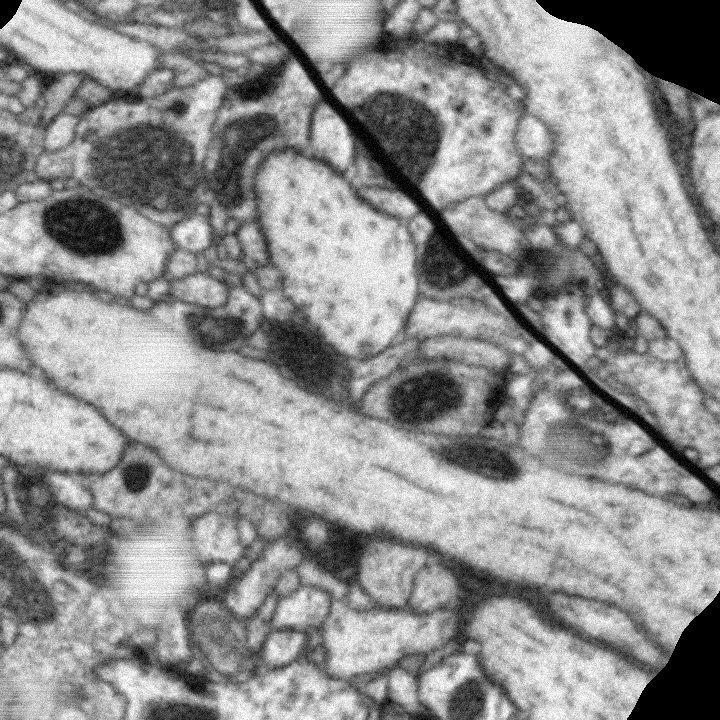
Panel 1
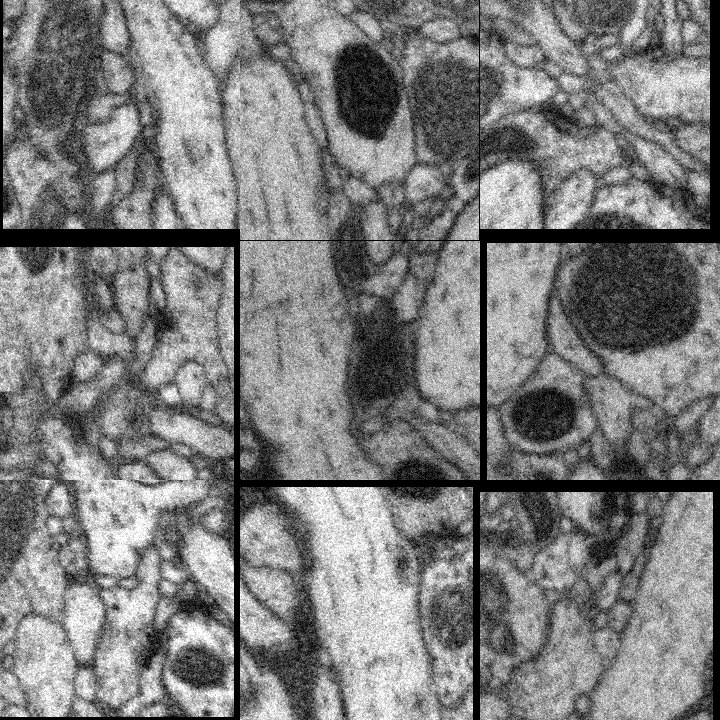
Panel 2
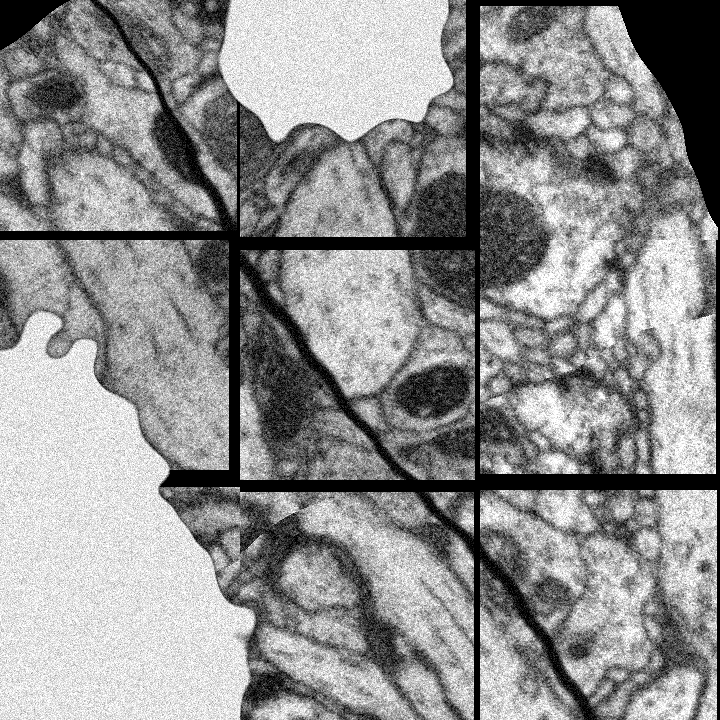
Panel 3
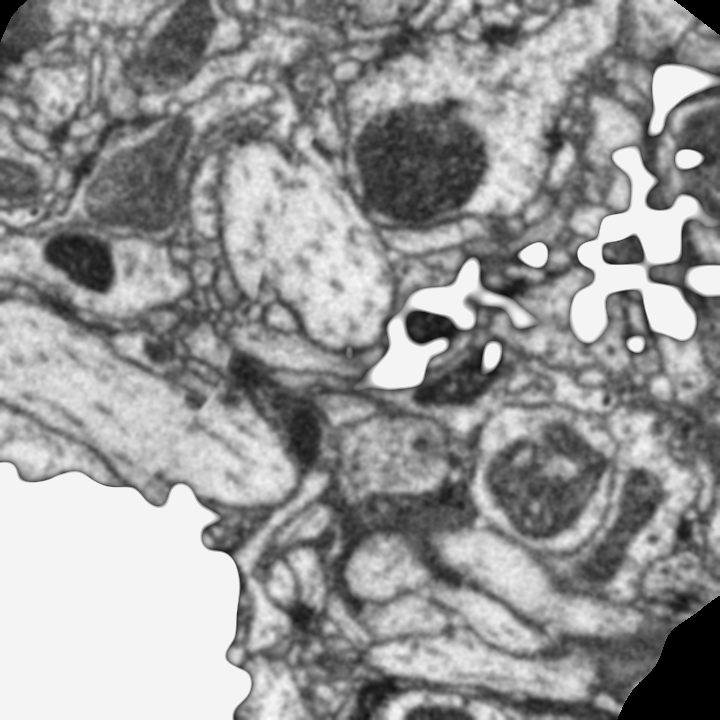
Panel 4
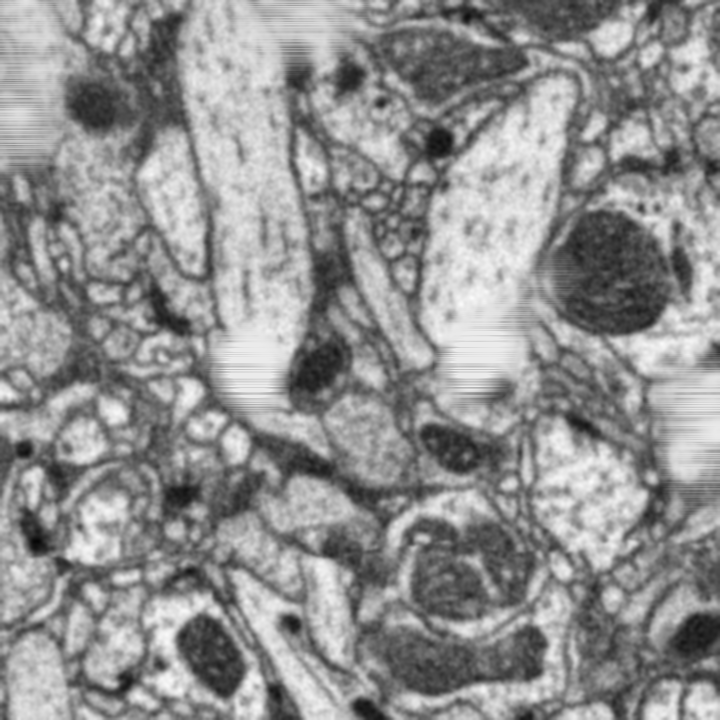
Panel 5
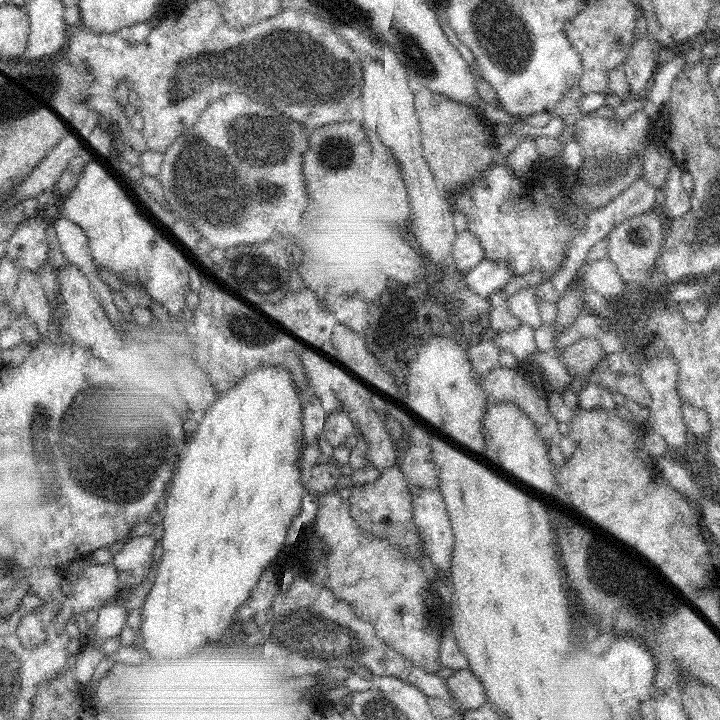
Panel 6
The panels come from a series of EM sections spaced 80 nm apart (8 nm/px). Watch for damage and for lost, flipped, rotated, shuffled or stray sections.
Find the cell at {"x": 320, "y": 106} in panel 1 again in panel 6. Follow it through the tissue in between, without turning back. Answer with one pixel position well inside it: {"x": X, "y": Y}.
{"x": 133, "y": 561}

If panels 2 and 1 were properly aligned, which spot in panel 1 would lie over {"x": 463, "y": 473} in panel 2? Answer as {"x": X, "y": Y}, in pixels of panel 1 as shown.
{"x": 441, "y": 364}

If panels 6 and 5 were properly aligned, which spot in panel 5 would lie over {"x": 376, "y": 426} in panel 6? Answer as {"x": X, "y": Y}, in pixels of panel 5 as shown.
{"x": 355, "y": 252}

